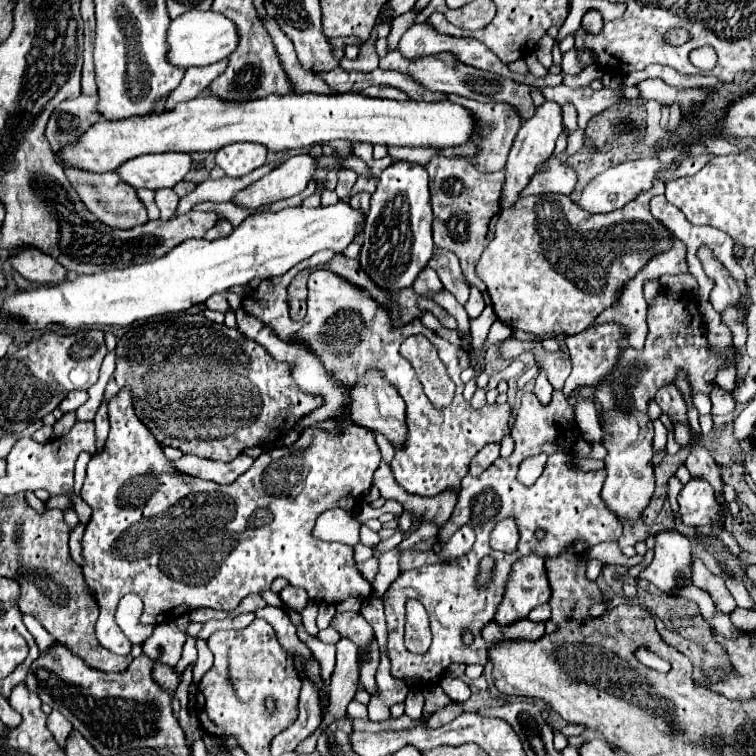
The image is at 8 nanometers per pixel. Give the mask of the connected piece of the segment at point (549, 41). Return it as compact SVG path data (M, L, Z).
M543 36L539 42L537 42L537 48L535 48L535 54L537 54L537 60L549 70L553 60L551 60L551 50L553 50L553 44L555 40L551 36Z

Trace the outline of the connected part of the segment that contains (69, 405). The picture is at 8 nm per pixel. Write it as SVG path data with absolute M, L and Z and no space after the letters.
M69 392L63 400L61 400L61 404L59 404L59 408L63 410L63 412L75 412L81 404L85 404L87 402L87 392Z

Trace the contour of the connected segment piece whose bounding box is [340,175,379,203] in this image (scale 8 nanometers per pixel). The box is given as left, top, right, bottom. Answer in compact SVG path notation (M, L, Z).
M372 175L371 178L365 178L363 176L359 176L351 192L343 199L340 199L340 201L344 203L349 203L353 195L362 191L366 191L370 194L373 194L377 188L378 182L379 179L374 175Z

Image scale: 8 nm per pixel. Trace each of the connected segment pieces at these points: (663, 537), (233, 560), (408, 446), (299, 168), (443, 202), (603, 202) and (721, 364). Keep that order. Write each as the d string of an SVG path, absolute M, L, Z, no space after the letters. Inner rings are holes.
M669 530L655 536L655 558L651 566L639 574L639 578L653 582L669 596L675 596L675 590L683 586L677 582L677 576L689 576L691 564L691 542L683 534Z
M123 388L109 400L109 422L111 430L105 452L91 458L81 490L81 498L93 510L83 540L83 576L87 586L95 592L101 610L95 634L103 648L118 655L130 654L132 643L115 624L119 598L129 592L135 592L145 604L141 616L143 624L169 622L197 608L235 610L245 596L269 588L279 576L289 580L291 586L305 588L311 600L325 604L339 604L349 596L363 600L371 594L371 582L355 568L351 546L343 542L323 542L311 536L319 514L329 508L343 508L353 516L363 494L371 488L373 472L381 460L371 430L363 426L343 426L339 434L329 434L319 428L305 428L291 448L263 452L233 484L221 486L179 474L171 468L171 460L163 456L157 440L153 440L151 432L135 416L129 388ZM233 536L237 536L237 552L229 552L229 548L233 548Z
M315 270L309 278L309 310L301 322L287 322L287 308L279 306L277 296L277 280L263 280L253 294L255 298L243 300L243 310L263 324L271 326L279 338L285 342L305 344L309 352L313 352L327 368L327 372L335 380L345 380L349 384L357 384L357 380L369 368L381 368L383 376L399 388L401 396L406 403L407 440L403 448L395 450L393 458L393 474L399 486L407 492L417 496L437 496L443 490L459 488L461 478L469 472L471 458L489 442L501 442L505 434L509 434L509 404L493 404L481 410L471 408L469 402L463 398L465 384L460 378L462 369L470 366L468 353L449 344L447 340L439 338L433 330L425 328L419 320L413 324L393 328L391 320L385 318L385 308L381 304L369 300L365 292L345 284L333 272ZM413 334L423 334L429 338L439 352L439 358L444 365L449 366L447 372L456 385L455 395L451 406L436 409L425 396L413 368L409 362L399 354L399 346L405 338Z
M293 156L285 160L279 168L257 180L255 184L241 190L233 196L233 204L239 208L261 208L269 206L277 200L295 196L307 188L307 182L317 170L317 162L313 156Z
M437 156L427 164L431 178L431 206L433 206L433 240L437 248L451 250L457 254L463 274L471 284L475 284L481 292L485 292L485 284L475 274L475 266L485 250L489 238L493 236L493 228L499 220L499 196L501 184L505 180L503 172L481 174L469 158L445 158Z
M643 158L643 160L635 160L635 162L625 162L625 164L613 166L613 168L605 170L601 176L597 176L593 182L589 182L583 188L577 204L589 214L603 214L603 212L619 210L627 202L631 202L635 196L639 196L641 192L647 192L651 188L651 184L653 184L653 180L655 180L659 170L671 168L671 166L675 166L675 164L673 162L671 164L663 164L657 158Z
M661 290L653 304L649 304L647 308L647 324L649 334L645 346L641 350L635 350L627 342L621 344L621 354L615 368L605 374L595 386L595 404L603 428L601 442L607 448L607 478L601 496L617 516L627 516L631 522L641 516L655 488L655 474L651 464L653 422L647 416L647 404L655 398L661 386L675 382L681 370L685 370L687 382L691 386L691 396L699 392L709 394L715 386L717 372L727 366L737 366L739 358L735 346L727 358L711 350L707 340L707 326L703 322L699 302L693 292Z

